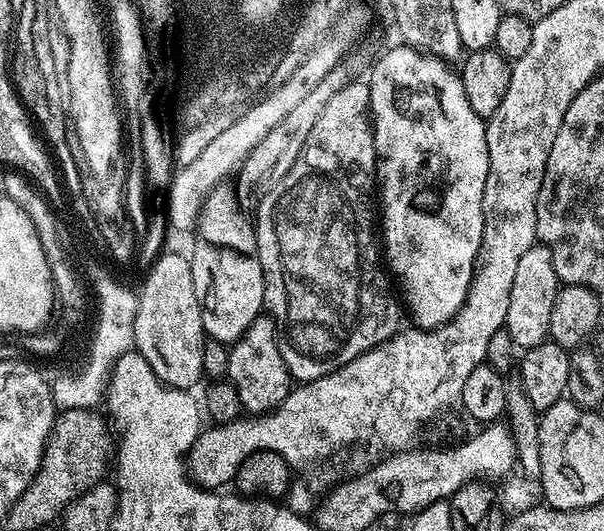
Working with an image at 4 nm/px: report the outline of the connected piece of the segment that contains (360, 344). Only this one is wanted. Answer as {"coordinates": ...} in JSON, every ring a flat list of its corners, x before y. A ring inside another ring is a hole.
{"coordinates":[[359,79,343,86,343,90,339,90,339,94,335,94,335,98,331,98,331,102,327,102,327,110,323,110,323,114,319,114,319,122,315,122,315,126,311,126,311,135,307,137,307,142,303,142,303,150,299,154,295,166,291,166,291,170,287,170,287,174,283,174,283,178,279,178,277,185,262,195,265,197,262,198,261,205,257,208,255,227,257,230,257,257,261,263,263,282,265,283,265,308,268,315,277,322,279,354,283,354,283,362,294,381,304,382,325,376,328,372,333,372,336,368,341,368,347,362,351,362,367,349,376,348,384,340,391,339,399,330,400,324,397,323,401,320,401,312,403,316,402,305,395,292,395,297,393,297,393,292,389,289,390,277,387,275,386,269,382,265,382,269,377,265,379,236,375,231,376,174,377,155,373,145,373,126,369,111,369,85,364,79]]}

